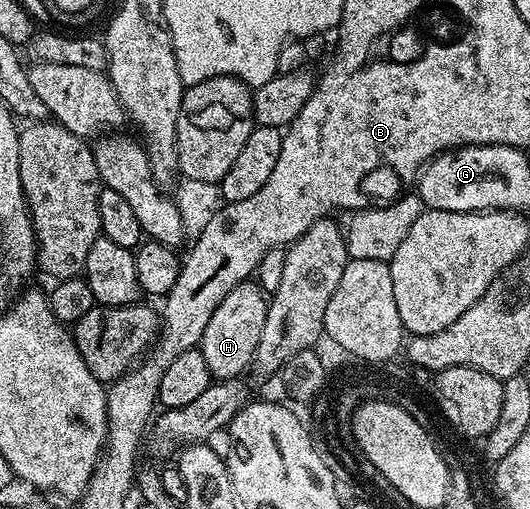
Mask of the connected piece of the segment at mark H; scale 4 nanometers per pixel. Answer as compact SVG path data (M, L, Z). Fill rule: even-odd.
M248 281L237 285L225 296L225 301L217 305L213 317L209 317L209 325L205 325L203 340L197 350L205 357L205 365L209 365L212 380L238 379L255 361L257 341L261 341L261 329L265 326L268 296L258 282Z

